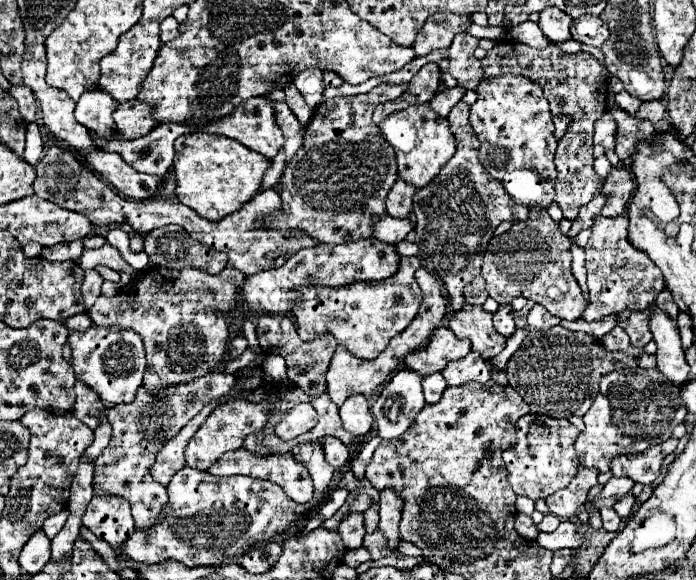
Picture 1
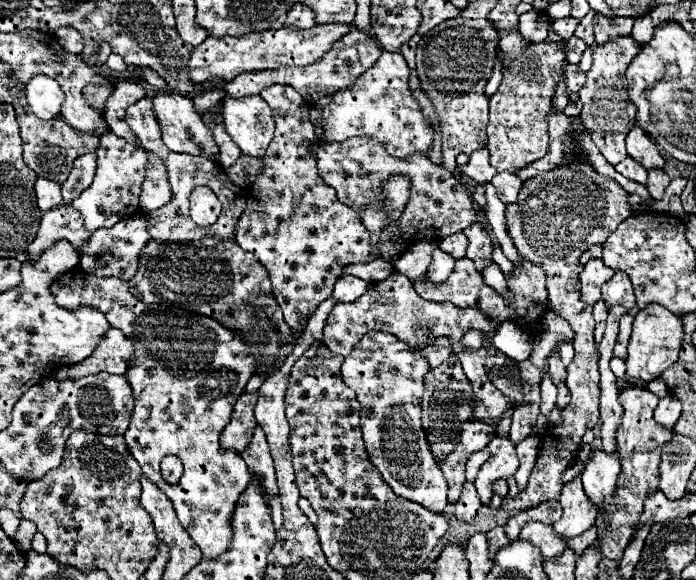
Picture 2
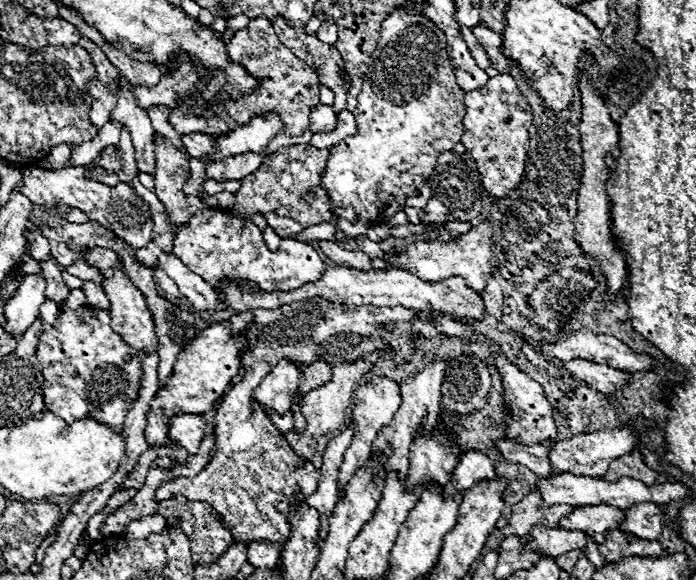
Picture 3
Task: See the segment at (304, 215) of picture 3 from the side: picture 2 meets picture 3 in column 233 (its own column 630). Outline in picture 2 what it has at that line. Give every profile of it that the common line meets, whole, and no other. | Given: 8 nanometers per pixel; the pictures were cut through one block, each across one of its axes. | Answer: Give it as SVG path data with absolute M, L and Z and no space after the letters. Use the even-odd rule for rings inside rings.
M576 156L570 166L554 168L552 172L540 172L532 180L522 184L518 200L506 206L506 224L508 234L528 260L536 266L542 266L546 272L546 290L550 298L550 308L568 320L576 338L572 340L576 356L568 366L566 386L570 388L570 404L562 410L562 424L550 426L546 436L550 440L542 440L540 454L536 460L536 468L530 476L528 488L518 492L514 500L504 500L504 510L526 510L546 500L558 500L562 490L562 474L550 472L550 456L570 460L578 450L580 438L588 428L594 428L600 420L598 416L598 398L600 398L600 374L598 374L598 352L594 342L594 316L592 306L580 300L580 272L582 264L578 262L580 254L586 252L592 244L604 244L604 240L624 222L632 208L628 204L628 192L616 184L616 180L608 180L600 176L590 164L586 156Z

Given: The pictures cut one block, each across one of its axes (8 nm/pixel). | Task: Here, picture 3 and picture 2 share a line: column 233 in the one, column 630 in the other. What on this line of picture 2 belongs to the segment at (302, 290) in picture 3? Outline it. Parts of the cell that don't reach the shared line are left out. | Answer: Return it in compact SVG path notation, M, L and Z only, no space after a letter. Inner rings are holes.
M616 272L604 286L602 286L602 300L608 306L624 306L632 308L636 306L634 290L630 284L630 278L626 272Z

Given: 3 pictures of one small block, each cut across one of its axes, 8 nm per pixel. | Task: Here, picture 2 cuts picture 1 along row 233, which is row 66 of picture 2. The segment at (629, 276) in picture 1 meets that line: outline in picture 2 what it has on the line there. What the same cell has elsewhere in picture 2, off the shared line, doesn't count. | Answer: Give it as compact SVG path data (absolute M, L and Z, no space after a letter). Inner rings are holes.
M620 36L614 40L608 40L604 46L596 46L592 58L592 68L588 70L588 80L580 88L580 100L584 104L580 118L584 126L590 130L590 136L594 144L600 148L604 158L610 164L618 164L628 156L624 148L624 140L628 134L628 128L634 128L634 116L636 106L630 102L626 92L626 68L632 62L632 58L638 54L640 44L634 42L630 36Z

